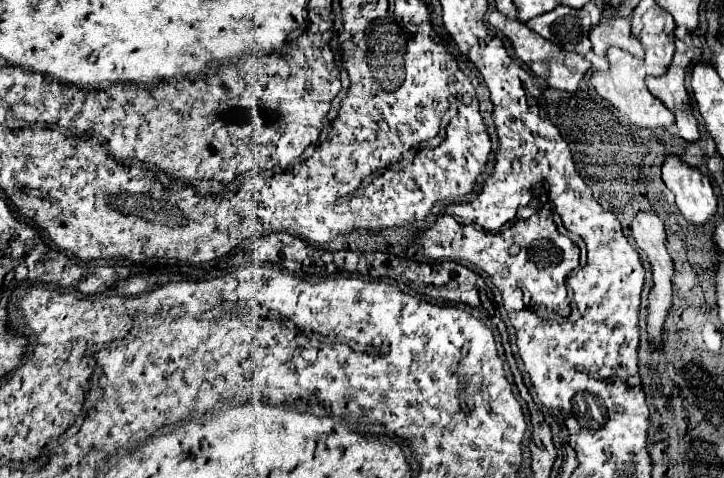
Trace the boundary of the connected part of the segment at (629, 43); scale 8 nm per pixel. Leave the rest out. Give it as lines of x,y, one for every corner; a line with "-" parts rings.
628,19
600,21
590,31
590,41
592,41
594,53
600,57
606,57
610,47
620,47
624,51
630,51
636,57
644,57
644,49
640,45
640,41
632,35

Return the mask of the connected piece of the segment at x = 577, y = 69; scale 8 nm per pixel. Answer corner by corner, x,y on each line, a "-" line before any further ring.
494,11
488,19
490,27
498,29
500,33
504,33
510,41
512,41
512,47
518,55
518,59
522,59
530,71
534,71
538,77
542,77
550,87
554,89
560,89
560,91
576,91
580,81
584,79
584,75
590,71
590,63
580,55
580,53
568,53
568,51
562,51
560,47
556,47
554,43
546,41
544,37
540,37
538,33
530,31
524,23
520,21
512,21
512,19
506,19
504,15
500,15
498,11

